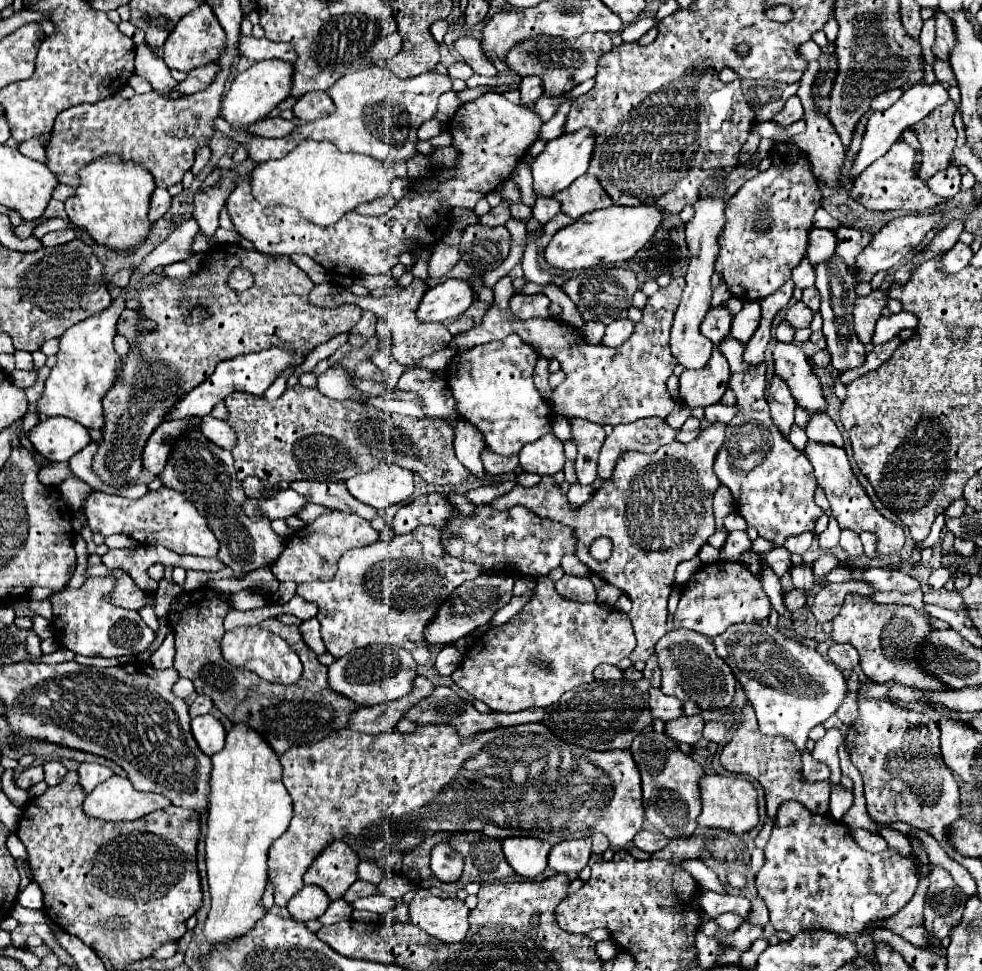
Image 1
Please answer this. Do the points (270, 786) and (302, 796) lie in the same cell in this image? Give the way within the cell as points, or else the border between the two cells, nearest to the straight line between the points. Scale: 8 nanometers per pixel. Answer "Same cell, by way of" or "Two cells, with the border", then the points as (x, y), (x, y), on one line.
Two cells, with the border (268, 869), (269, 848), (277, 838), (280, 838), (287, 831), (292, 820), (292, 798), (282, 781), (283, 767), (281, 766), (279, 755)

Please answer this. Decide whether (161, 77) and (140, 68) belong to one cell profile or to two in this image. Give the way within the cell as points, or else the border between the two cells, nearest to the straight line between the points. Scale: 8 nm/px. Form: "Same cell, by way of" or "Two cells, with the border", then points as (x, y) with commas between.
Same cell, by way of (150, 67)

